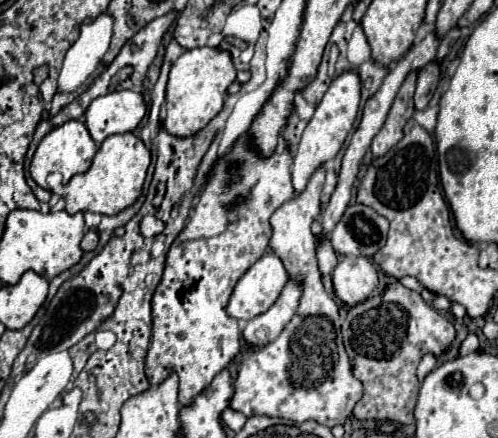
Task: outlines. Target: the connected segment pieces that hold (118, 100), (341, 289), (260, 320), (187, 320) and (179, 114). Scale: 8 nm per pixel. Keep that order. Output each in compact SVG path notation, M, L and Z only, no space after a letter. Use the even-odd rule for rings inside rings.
M119 90L95 98L85 110L85 126L91 138L101 144L111 134L131 132L145 116L145 102L139 92Z
M345 256L333 270L335 294L349 307L367 300L379 285L379 272L365 256Z
M289 280L277 302L265 314L247 322L243 330L245 342L251 346L273 342L283 332L287 322L293 318L299 298L301 298L301 286Z
M241 136L241 140L235 144L233 152L229 156L217 160L213 166L213 176L209 178L201 200L195 208L193 218L187 222L185 230L177 236L173 242L169 254L163 278L155 290L153 296L153 336L151 346L147 352L145 362L145 374L151 386L161 384L169 374L179 376L179 404L191 406L193 400L213 382L213 378L227 368L227 364L237 356L239 352L239 340L241 332L237 326L237 320L227 316L225 308L231 298L231 292L239 278L249 270L251 264L255 264L267 250L269 238L271 238L271 226L269 218L271 214L289 198L293 198L293 186L291 186L291 154L283 150L281 154L273 154L269 158L261 158L257 150L253 150L247 136ZM235 196L243 196L245 202L233 210L229 210Z
M193 48L181 54L169 72L167 92L165 92L165 118L163 128L177 138L187 138L197 134L207 126L207 122L217 116L223 108L223 100L227 96L227 86L235 82L235 66L231 62L229 52L219 48Z

